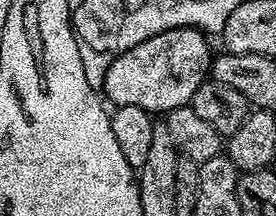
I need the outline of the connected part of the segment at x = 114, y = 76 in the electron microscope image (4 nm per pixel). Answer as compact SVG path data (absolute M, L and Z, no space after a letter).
M167 29L124 53L115 54L106 71L103 96L109 102L112 100L113 106L142 107L153 115L167 115L171 109L189 104L194 91L210 77L214 52L207 40L199 29Z

